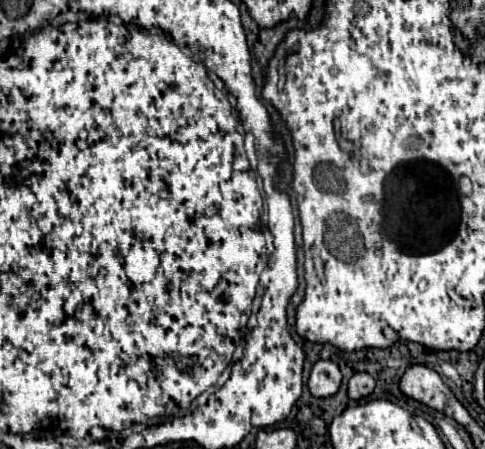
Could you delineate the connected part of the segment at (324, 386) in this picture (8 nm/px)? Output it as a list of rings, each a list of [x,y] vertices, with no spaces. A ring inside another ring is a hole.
[[[322,359],[310,371],[308,389],[314,397],[332,397],[332,395],[336,395],[340,381],[342,381],[342,373],[340,373],[338,365]]]

